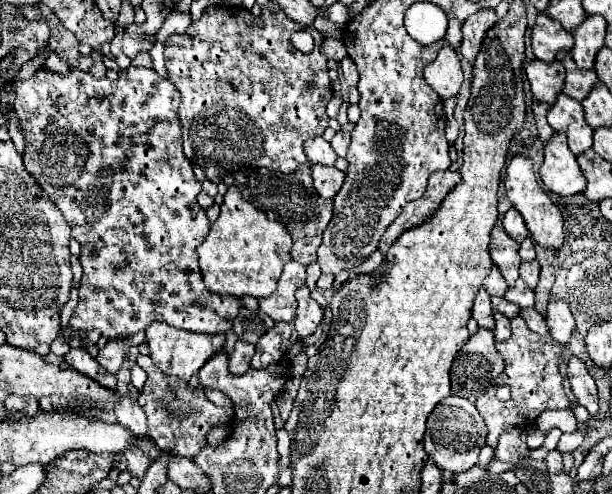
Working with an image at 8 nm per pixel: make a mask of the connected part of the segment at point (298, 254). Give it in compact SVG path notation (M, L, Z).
M303 164L299 170L291 174L277 174L267 168L257 168L249 172L237 172L229 174L223 178L227 186L237 186L241 196L263 210L269 220L281 222L291 238L293 238L293 248L291 248L291 260L301 262L301 264L311 264L317 260L317 248L321 244L321 234L325 226L331 222L333 216L333 200L321 198L317 190L313 190L313 178L311 178L311 166Z

